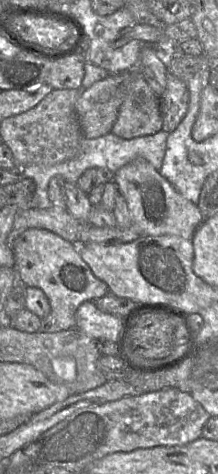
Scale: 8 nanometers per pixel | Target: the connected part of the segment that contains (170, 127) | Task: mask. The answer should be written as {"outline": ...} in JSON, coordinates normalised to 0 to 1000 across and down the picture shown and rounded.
{"outline":[[[766,148],[761,190],[729,209],[743,274],[780,281],[812,270],[862,234],[867,192],[849,173]]]}

